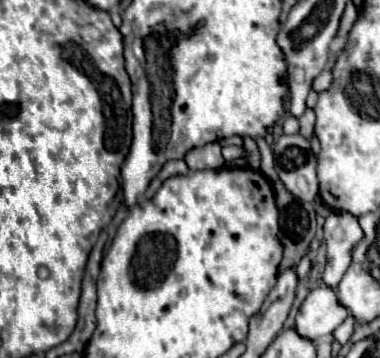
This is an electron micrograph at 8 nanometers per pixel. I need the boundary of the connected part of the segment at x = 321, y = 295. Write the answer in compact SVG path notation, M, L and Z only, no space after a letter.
M322 285L312 289L300 305L296 315L296 331L302 337L314 341L322 335L332 333L346 317L348 309L344 305L338 305L336 289Z

